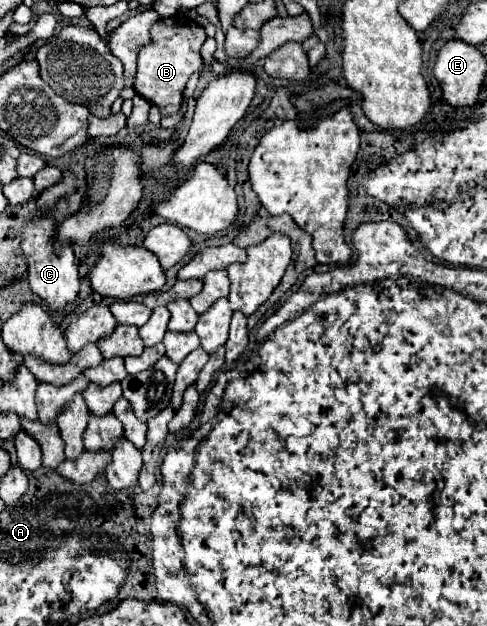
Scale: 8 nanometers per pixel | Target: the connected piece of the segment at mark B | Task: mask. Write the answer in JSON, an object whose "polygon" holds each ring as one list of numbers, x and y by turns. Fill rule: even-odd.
{"polygon":[[171,16,159,20,153,26,151,42,143,48,137,60,137,78,135,78,135,92,141,94,147,102,155,104,161,110,161,116,173,116,179,112,183,104,183,90,193,72,203,66,201,60,201,46,207,40,205,30,187,16]]}

